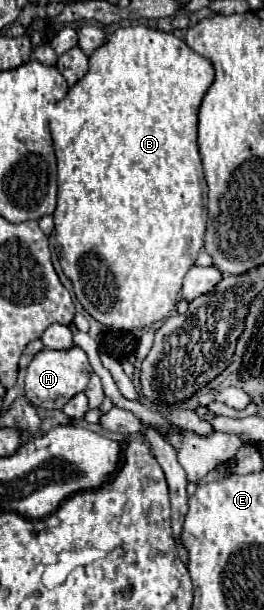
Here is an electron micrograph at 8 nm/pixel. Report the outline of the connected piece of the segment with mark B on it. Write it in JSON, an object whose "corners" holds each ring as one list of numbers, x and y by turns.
{"corners":[[129,25,119,27,113,35,107,37,105,45,97,47,89,57,89,69,83,79,79,79,67,95,55,105,55,111,49,119,51,137,55,155,57,155,57,209,53,213,55,219,55,237,61,247,61,267,63,273,71,279,75,297,85,307,85,311,97,319,99,323,119,329,119,331,141,331,143,327,165,319,179,301,179,291,185,273,193,267,197,253,203,249,205,223,207,223,207,183,203,175,203,165,197,147,197,113,203,95,209,91,215,79,215,67,209,59,189,49,189,45,175,37,173,33,165,33,161,29,153,29,147,25]]}

